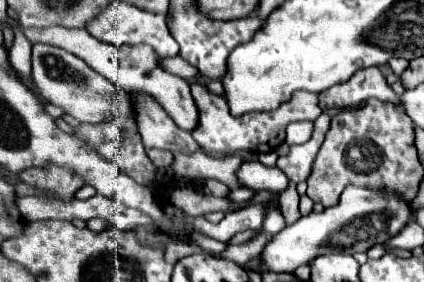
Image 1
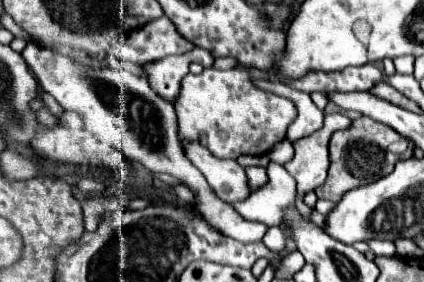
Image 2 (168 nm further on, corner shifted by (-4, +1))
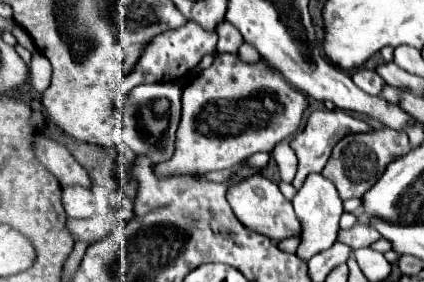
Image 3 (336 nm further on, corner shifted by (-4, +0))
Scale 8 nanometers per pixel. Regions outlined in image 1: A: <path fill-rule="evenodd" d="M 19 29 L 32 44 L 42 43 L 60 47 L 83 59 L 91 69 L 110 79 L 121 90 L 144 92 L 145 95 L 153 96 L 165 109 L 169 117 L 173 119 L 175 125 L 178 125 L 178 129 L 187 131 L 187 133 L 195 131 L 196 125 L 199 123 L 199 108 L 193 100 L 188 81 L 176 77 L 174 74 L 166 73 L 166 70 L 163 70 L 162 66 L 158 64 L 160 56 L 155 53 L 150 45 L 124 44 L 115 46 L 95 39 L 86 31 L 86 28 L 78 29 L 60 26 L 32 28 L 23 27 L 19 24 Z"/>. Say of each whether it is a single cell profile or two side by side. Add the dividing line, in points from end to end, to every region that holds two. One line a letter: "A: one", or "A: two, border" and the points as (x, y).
A: one

